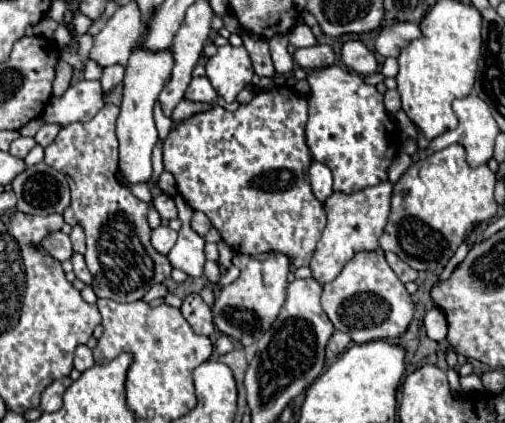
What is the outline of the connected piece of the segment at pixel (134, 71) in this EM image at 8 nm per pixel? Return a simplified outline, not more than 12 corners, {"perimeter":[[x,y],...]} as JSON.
{"perimeter":[[135,49],[117,119],[119,169],[149,181],[153,107],[171,49]]}

